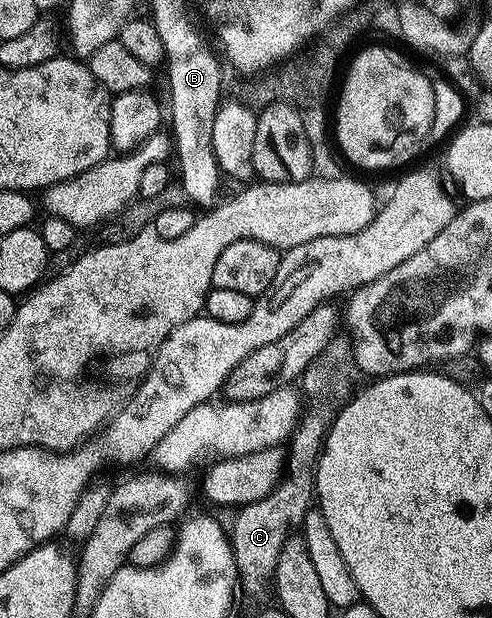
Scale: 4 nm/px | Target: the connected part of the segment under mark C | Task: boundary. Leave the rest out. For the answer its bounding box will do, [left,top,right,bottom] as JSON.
[230,335,358,597]

